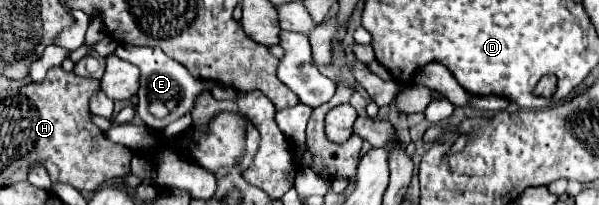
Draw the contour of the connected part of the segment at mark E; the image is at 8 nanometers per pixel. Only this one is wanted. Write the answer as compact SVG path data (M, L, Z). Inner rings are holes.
M119 45L113 53L115 57L129 61L133 65L137 65L141 69L141 89L139 89L139 103L137 103L137 113L141 117L141 121L153 129L153 131L161 131L165 129L169 123L177 121L179 117L191 113L193 105L195 105L195 97L205 91L205 83L195 79L183 65L175 63L175 59L167 57L161 49L155 47L135 47L135 45ZM153 105L161 105L165 111L161 115L153 113L151 107Z

